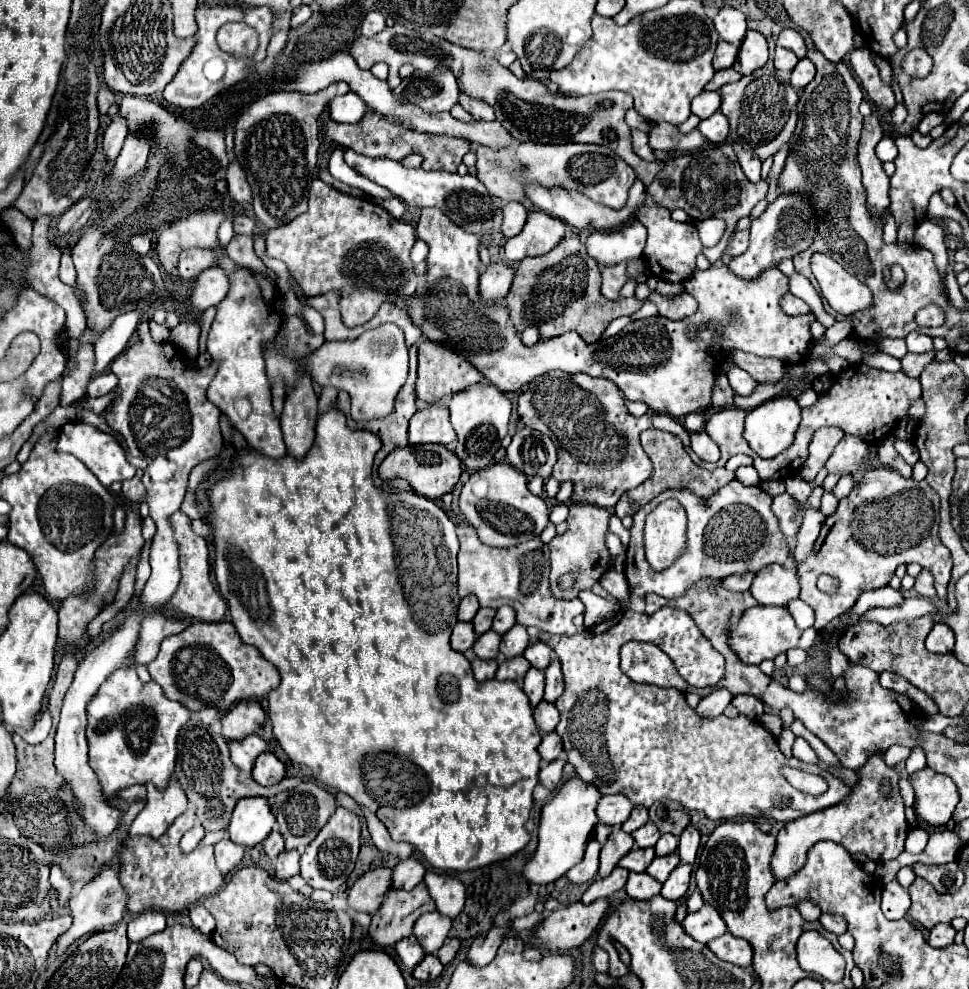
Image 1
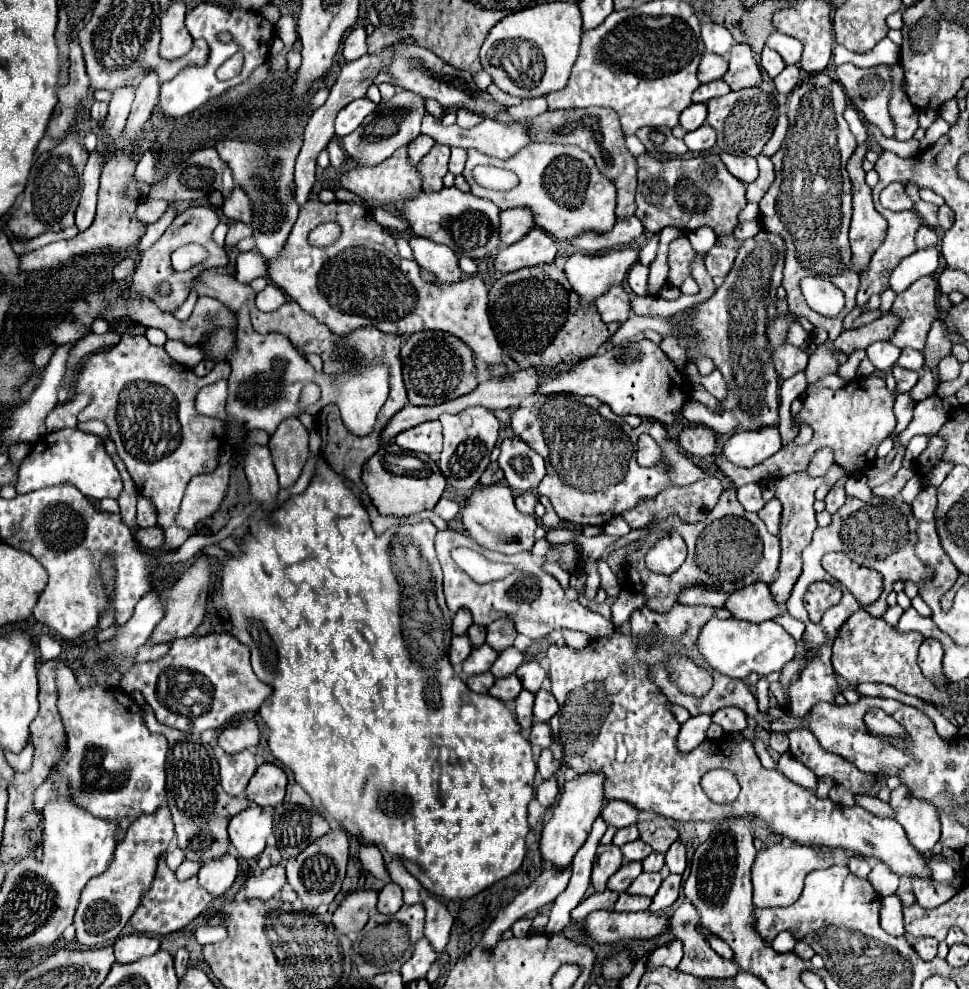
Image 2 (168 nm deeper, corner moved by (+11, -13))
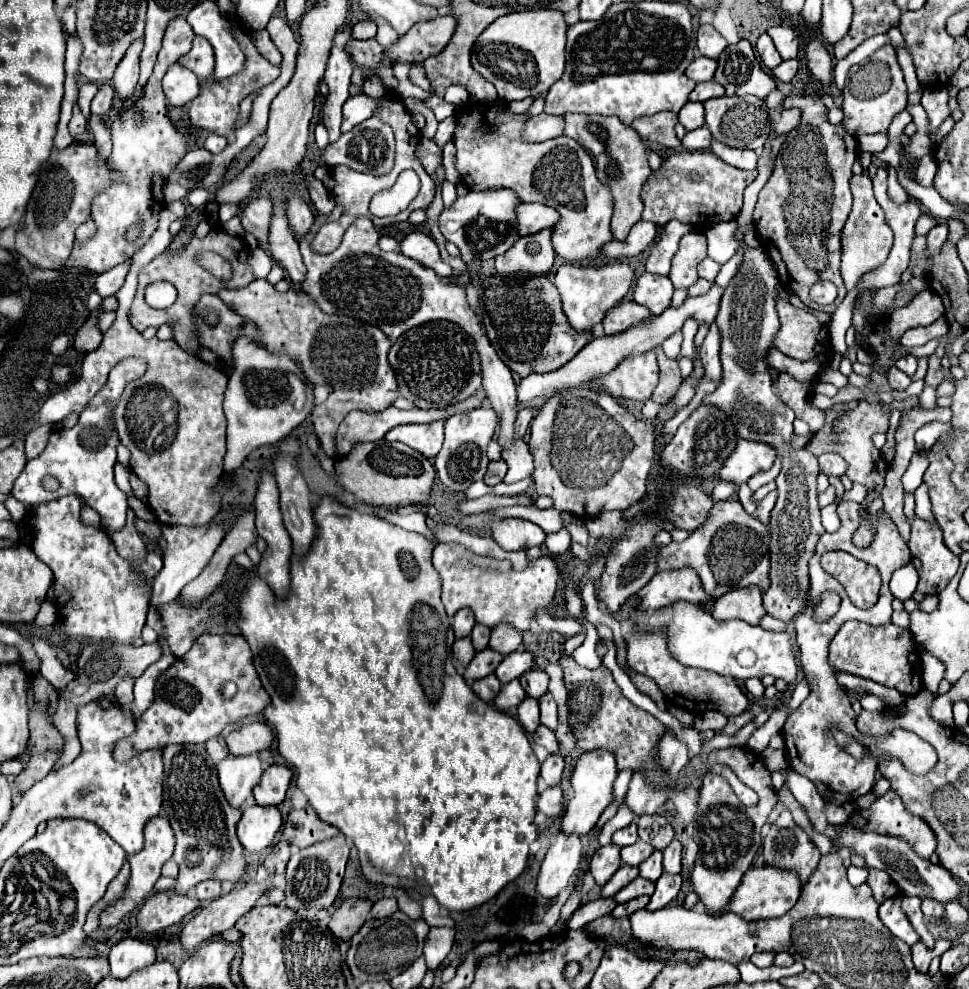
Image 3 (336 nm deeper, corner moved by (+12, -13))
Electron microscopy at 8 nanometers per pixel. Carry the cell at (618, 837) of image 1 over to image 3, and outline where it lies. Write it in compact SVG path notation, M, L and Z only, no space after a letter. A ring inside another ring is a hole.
M609 843L605 847L599 847L593 857L591 857L591 863L589 863L589 871L595 879L597 885L605 885L613 873L621 867L621 857L619 857L619 845L615 843Z

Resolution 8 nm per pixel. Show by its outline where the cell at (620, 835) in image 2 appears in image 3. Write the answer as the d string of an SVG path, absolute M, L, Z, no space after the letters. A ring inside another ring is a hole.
M633 821L629 827L625 827L625 829L621 829L621 831L617 831L615 835L613 835L613 843L617 843L619 847L625 847L625 845L631 845L631 843L635 843L639 837L637 837L637 823Z

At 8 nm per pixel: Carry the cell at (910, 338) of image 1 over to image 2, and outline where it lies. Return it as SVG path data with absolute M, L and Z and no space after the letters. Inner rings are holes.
M902 349L902 355L898 359L898 365L904 369L912 369L912 371L920 371L924 367L924 357L920 351L914 349Z

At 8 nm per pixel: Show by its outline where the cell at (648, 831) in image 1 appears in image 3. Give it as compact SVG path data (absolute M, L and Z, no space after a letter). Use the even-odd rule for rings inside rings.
M637 841L633 845L627 845L627 847L621 847L621 859L623 863L627 865L641 865L649 855L653 853L653 847L645 841Z

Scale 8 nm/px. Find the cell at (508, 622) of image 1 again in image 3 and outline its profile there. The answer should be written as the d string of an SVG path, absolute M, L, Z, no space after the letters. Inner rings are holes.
M499 623L491 629L491 641L489 647L499 651L501 655L513 653L521 645L521 633L509 625L509 623Z

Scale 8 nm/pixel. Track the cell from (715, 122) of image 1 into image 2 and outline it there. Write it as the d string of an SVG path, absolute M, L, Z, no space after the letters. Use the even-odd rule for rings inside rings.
M704 123L696 131L686 133L684 135L684 143L692 153L704 153L704 151L710 151L714 147L716 133L712 131L712 127L708 127L708 123Z

